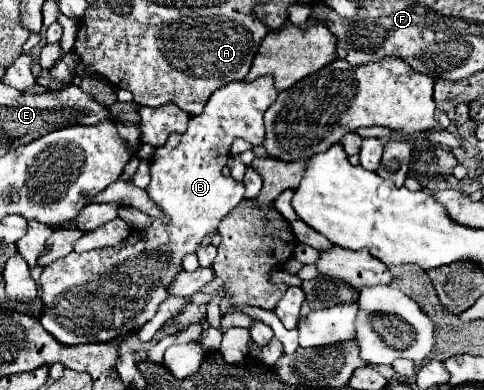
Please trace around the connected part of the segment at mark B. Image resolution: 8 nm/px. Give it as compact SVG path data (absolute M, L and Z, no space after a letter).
M260 76L252 82L230 82L228 86L216 90L206 104L206 110L200 116L192 116L188 122L188 130L184 134L172 134L164 146L160 146L150 160L150 184L146 188L148 196L164 210L168 216L168 224L160 220L152 220L152 226L140 230L148 234L144 242L136 242L132 246L116 248L100 248L84 254L70 252L66 258L60 258L48 264L40 278L40 300L42 300L42 316L40 324L48 334L52 334L60 344L76 346L86 342L108 342L112 338L130 334L144 326L154 318L158 306L166 300L164 286L172 282L172 274L182 270L182 258L186 252L196 252L198 244L204 236L218 230L218 224L230 210L244 198L244 184L234 182L232 178L224 178L222 168L226 166L230 146L236 138L244 138L246 142L258 146L264 140L264 112L276 100L278 92L274 88L272 76Z

